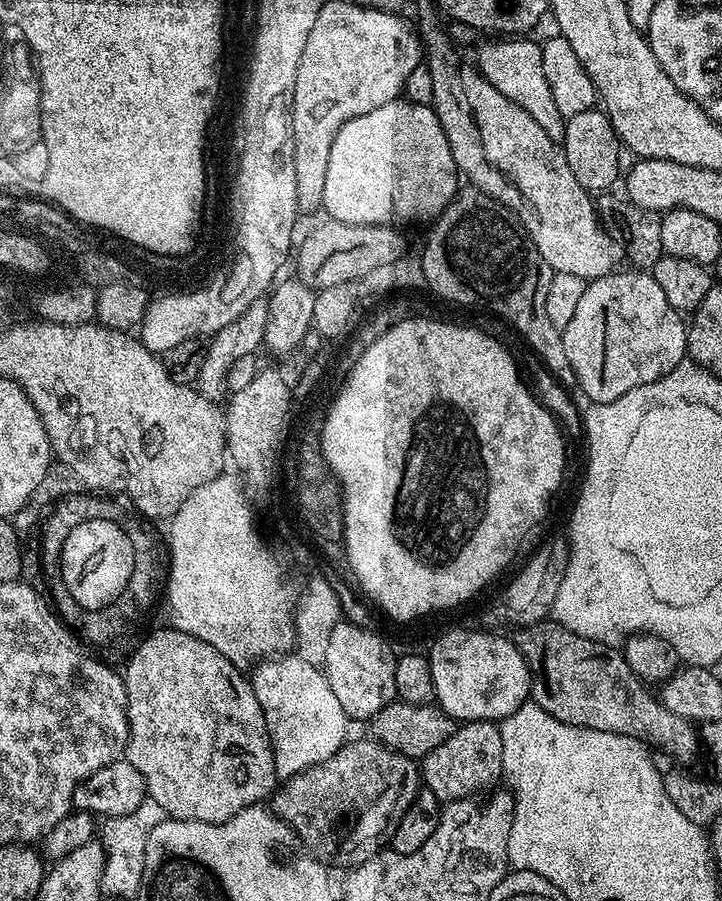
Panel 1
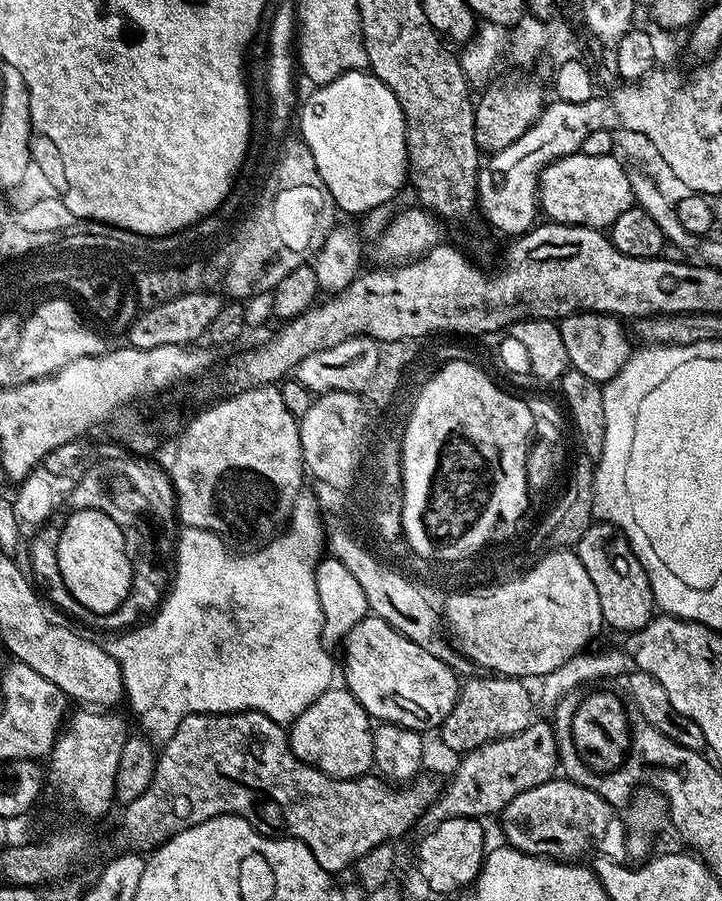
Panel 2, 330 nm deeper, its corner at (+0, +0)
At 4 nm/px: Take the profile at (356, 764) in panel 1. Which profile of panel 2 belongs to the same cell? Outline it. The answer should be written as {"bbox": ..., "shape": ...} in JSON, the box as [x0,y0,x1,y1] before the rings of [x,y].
{"bbox":[501,776,613,862],"shape":[[[556,776],[512,798],[501,811],[507,845],[532,856],[565,862],[580,858],[608,830],[613,807],[592,788]]]}

